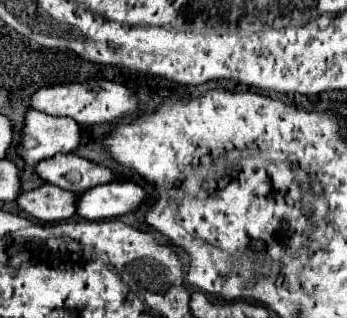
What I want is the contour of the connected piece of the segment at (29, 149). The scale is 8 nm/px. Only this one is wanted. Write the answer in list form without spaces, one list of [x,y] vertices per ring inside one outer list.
[[[28,111],[18,151],[26,163],[36,165],[42,159],[54,157],[56,153],[76,151],[80,141],[80,125],[74,123],[74,119]]]

